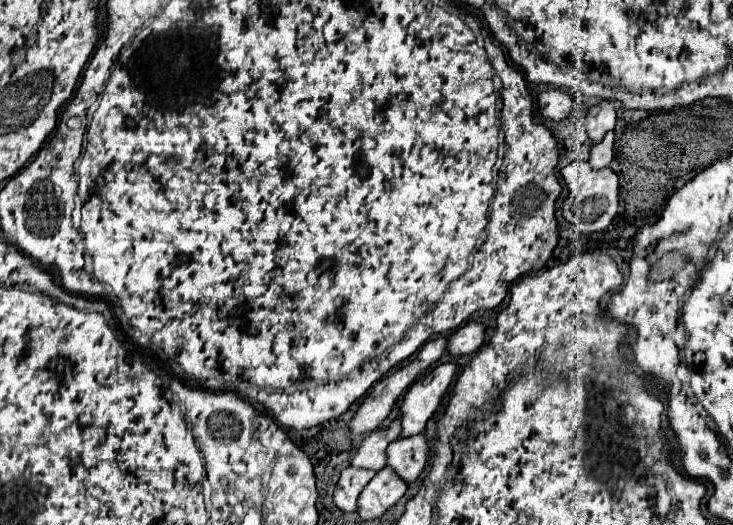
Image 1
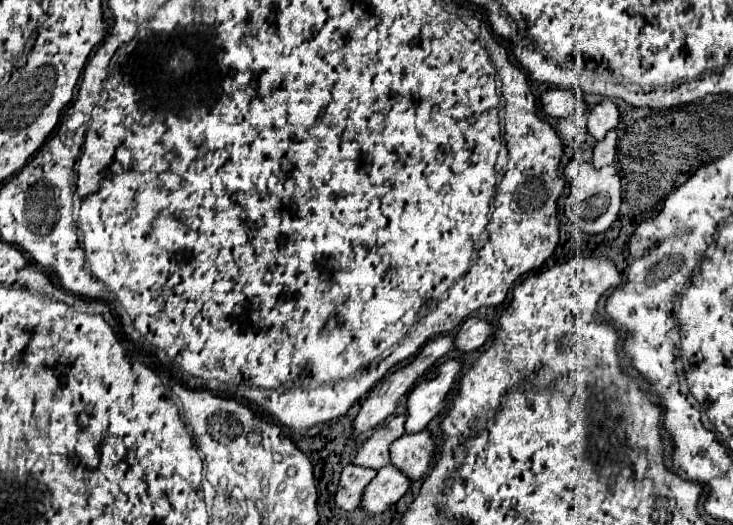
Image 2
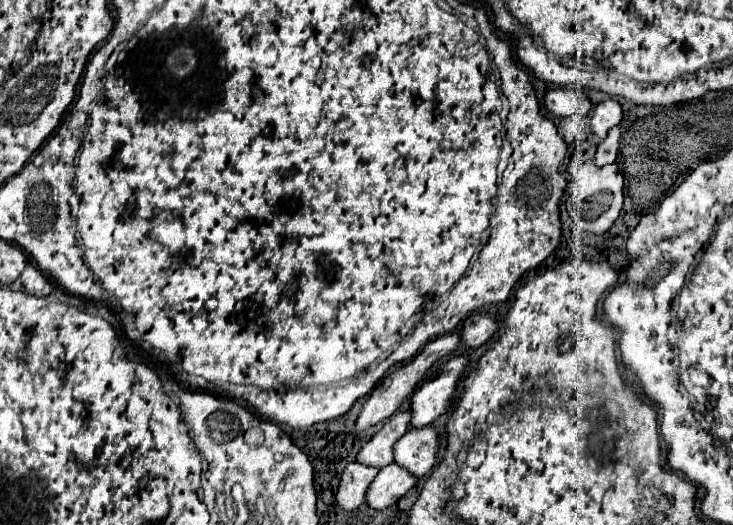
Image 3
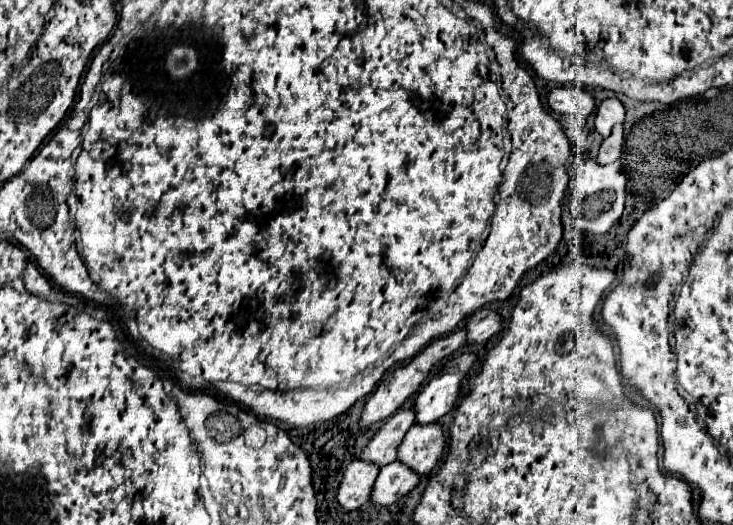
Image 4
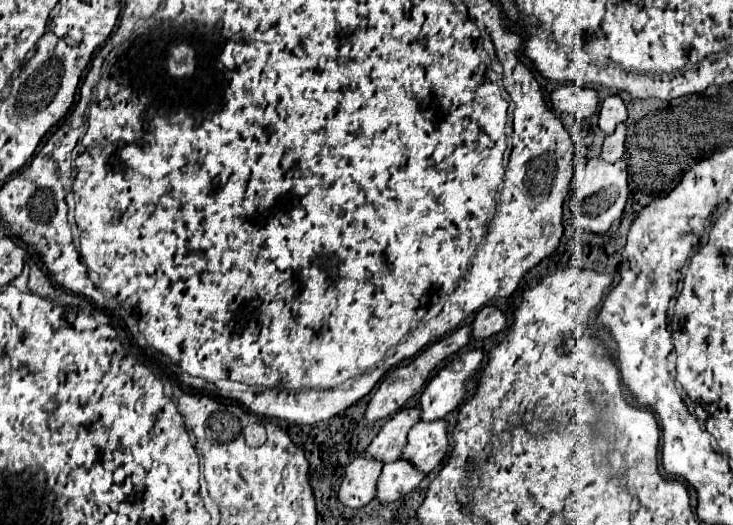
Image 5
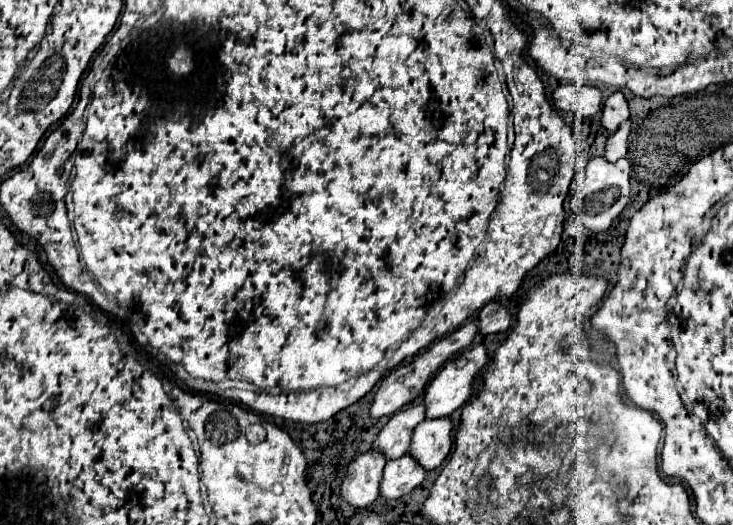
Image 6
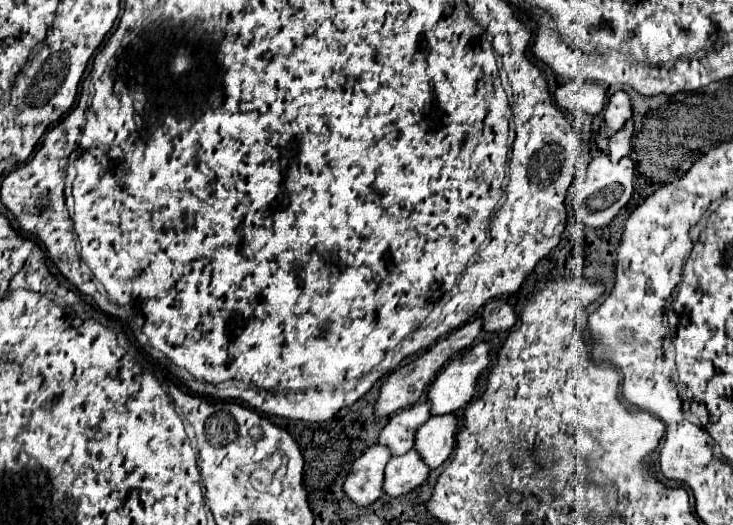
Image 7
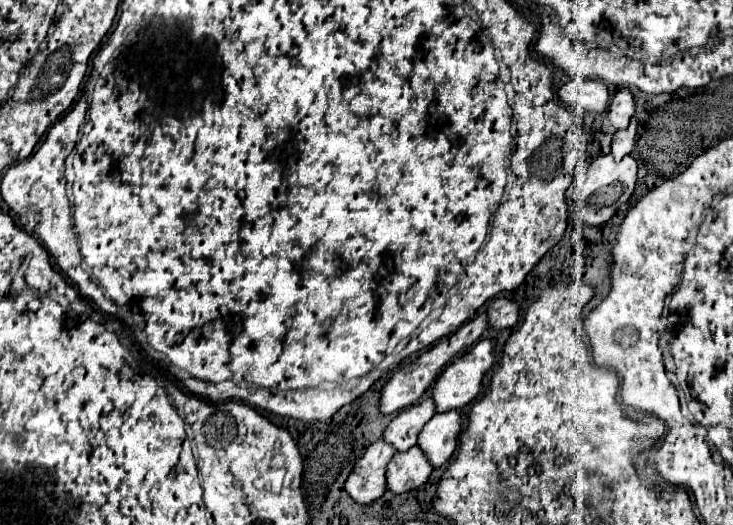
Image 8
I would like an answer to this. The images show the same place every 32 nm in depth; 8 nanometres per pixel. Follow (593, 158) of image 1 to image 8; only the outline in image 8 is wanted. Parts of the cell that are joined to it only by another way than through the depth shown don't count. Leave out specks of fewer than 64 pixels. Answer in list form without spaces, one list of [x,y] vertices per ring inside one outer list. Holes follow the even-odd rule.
[[[632,118],[632,124],[624,130],[618,130],[614,136],[612,136],[612,156],[614,160],[622,160],[626,154],[632,152],[634,148],[634,138],[636,138],[636,120]]]

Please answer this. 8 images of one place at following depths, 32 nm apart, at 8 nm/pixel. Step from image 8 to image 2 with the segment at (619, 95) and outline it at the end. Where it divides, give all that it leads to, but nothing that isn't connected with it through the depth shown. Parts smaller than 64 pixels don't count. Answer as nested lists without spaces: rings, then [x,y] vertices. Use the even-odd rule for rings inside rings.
[[[608,98],[588,112],[588,132],[596,140],[602,140],[608,130],[616,128],[616,124],[618,124],[618,108]]]

